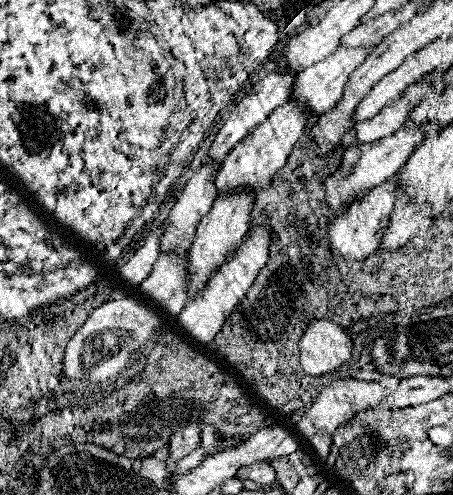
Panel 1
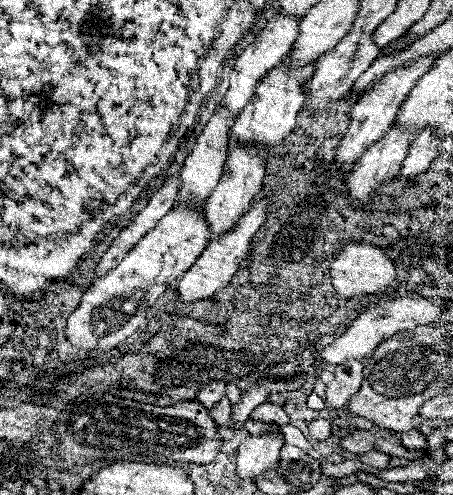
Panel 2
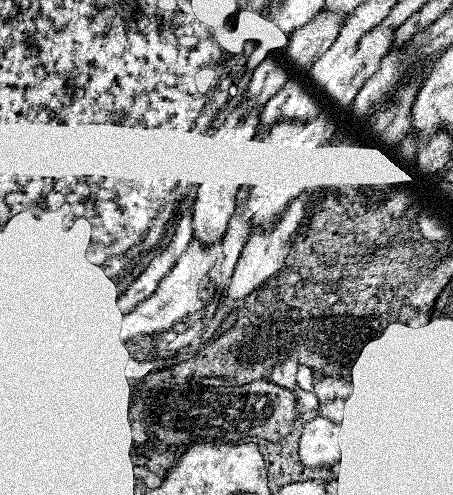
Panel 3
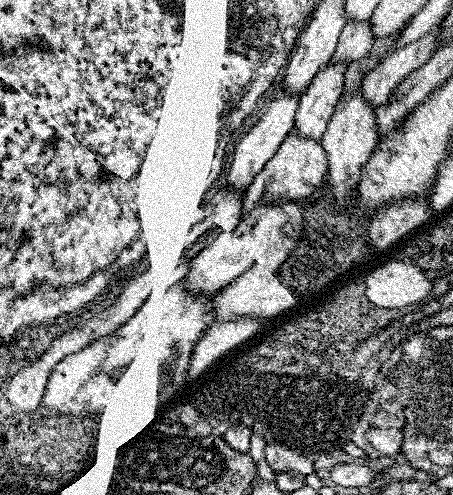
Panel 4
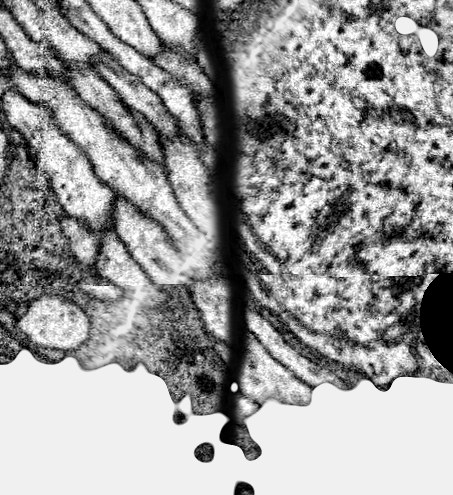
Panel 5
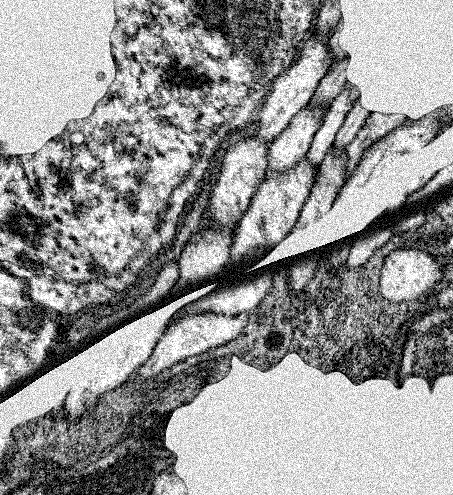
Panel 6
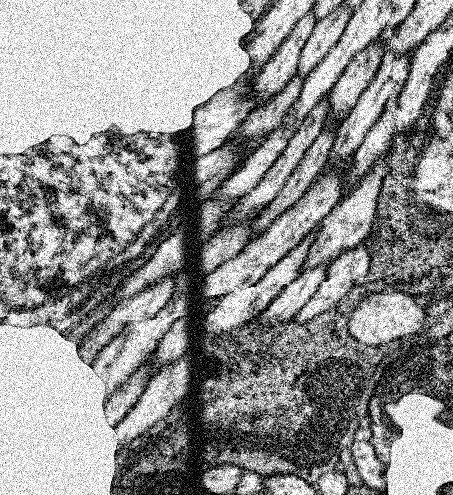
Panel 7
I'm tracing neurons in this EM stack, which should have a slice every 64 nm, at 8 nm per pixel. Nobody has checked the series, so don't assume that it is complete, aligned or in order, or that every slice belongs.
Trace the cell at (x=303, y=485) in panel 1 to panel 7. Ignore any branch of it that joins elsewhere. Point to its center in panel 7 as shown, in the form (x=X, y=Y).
(x=335, y=486)

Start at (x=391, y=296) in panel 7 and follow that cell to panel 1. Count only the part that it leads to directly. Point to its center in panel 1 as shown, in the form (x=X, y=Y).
(x=325, y=348)

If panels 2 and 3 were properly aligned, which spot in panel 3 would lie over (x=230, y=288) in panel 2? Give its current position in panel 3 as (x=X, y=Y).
(x=291, y=256)

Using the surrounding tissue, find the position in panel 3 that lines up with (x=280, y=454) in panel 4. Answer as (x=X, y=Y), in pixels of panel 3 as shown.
(x=335, y=391)

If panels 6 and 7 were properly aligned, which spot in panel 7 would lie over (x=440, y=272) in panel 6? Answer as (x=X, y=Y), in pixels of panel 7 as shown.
(x=416, y=307)

